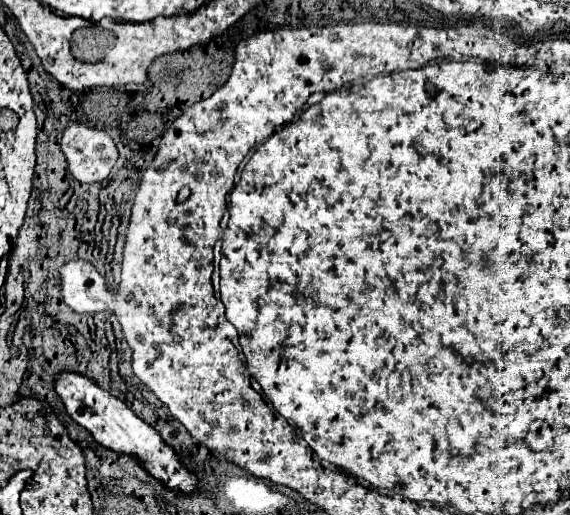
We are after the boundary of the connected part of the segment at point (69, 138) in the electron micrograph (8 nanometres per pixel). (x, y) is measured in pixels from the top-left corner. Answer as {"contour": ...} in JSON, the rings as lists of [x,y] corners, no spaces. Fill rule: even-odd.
{"contour":[[[71,122],[63,130],[61,150],[69,162],[69,172],[81,183],[101,183],[108,178],[119,157],[117,147],[107,130],[87,126],[83,122]]]}

